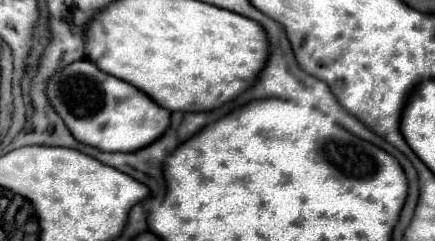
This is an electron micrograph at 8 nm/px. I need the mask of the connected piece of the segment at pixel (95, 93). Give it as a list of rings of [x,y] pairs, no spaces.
[[[89,59],[75,61],[75,63],[67,65],[67,69],[53,75],[49,85],[47,85],[47,97],[53,103],[59,117],[63,117],[65,125],[71,129],[71,133],[77,141],[81,141],[85,145],[91,145],[91,147],[97,147],[101,151],[109,151],[109,153],[133,153],[133,151],[139,151],[143,147],[149,147],[171,125],[171,111],[157,105],[151,97],[147,97],[143,91],[139,91],[131,83],[103,73]]]

